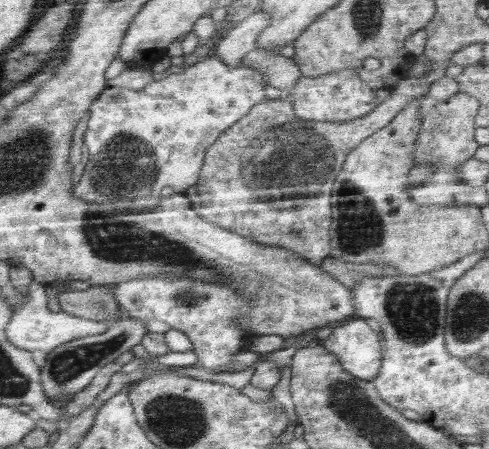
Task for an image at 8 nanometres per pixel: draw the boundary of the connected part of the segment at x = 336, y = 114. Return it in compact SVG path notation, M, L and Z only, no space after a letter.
M340 70L316 78L302 75L290 94L298 117L311 121L342 122L373 112L377 108L375 92L367 83L362 82L358 74L354 74L354 70Z

